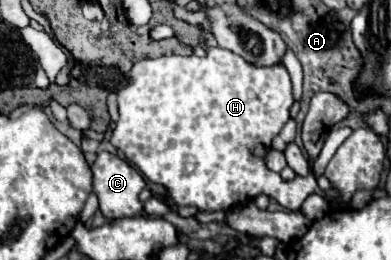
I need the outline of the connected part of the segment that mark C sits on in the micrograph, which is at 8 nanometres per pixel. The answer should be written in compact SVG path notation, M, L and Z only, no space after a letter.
M98 152L98 158L90 166L90 170L92 170L94 194L100 200L100 212L104 214L104 218L116 220L116 218L126 218L126 216L138 216L142 212L144 204L140 202L138 194L146 186L146 182L134 166L130 166L126 160L114 156L110 152Z

